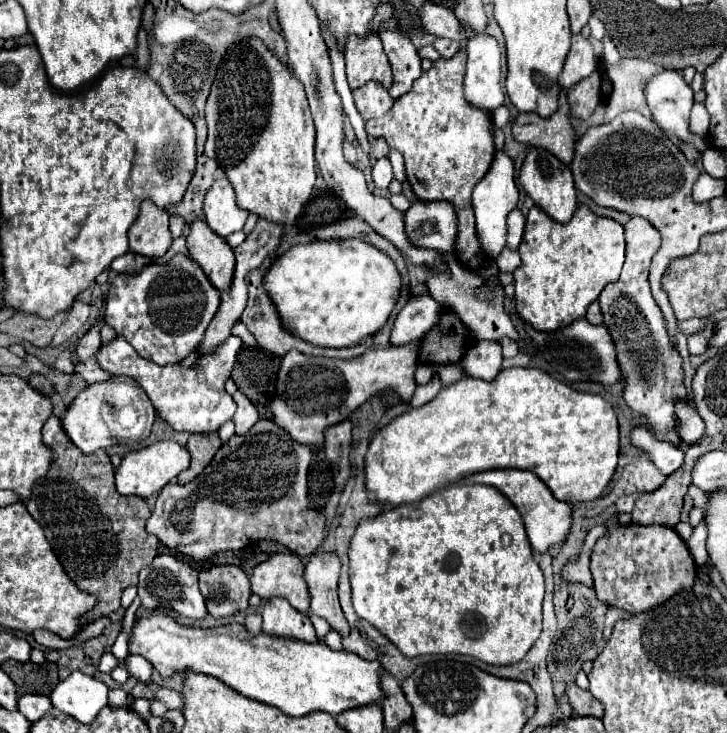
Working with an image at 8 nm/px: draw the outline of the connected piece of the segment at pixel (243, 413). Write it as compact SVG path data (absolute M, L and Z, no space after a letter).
M237 391L237 393L233 395L233 399L235 399L235 403L237 403L237 411L235 411L235 415L233 415L235 429L237 429L237 433L247 433L247 431L259 421L259 413L257 413L257 409L253 407L253 403L251 403L241 391Z

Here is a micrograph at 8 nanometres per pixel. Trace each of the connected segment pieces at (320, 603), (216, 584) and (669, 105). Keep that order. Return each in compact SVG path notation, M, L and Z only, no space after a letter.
M327 551L311 555L305 565L305 579L311 591L311 613L327 619L337 633L349 635L349 623L341 611L337 597L339 573L341 573L339 557Z
M211 565L203 569L199 587L213 617L229 617L249 607L249 577L237 565Z
M663 69L663 73L657 73L655 77L651 77L651 79L647 81L647 85L645 85L645 101L647 101L647 105L651 107L651 113L653 113L655 123L657 123L663 131L671 133L671 135L677 137L677 139L687 139L689 143L695 143L695 147L697 147L699 151L705 151L705 149L707 149L705 137L691 135L691 131L689 131L689 113L691 113L691 107L693 107L693 91L691 91L691 87L685 83L681 71Z

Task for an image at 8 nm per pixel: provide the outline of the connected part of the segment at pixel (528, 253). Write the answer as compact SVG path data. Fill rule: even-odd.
M581 205L567 225L555 223L545 211L533 207L527 215L525 235L519 245L521 265L515 275L515 311L537 331L557 331L585 317L587 307L607 283L615 283L625 259L623 227L597 217Z

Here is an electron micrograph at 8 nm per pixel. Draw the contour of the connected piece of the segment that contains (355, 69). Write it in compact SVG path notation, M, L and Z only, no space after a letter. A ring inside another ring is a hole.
M347 35L345 41L345 63L347 81L351 89L365 85L367 81L377 81L385 89L391 89L393 75L383 51L381 39L377 35Z

